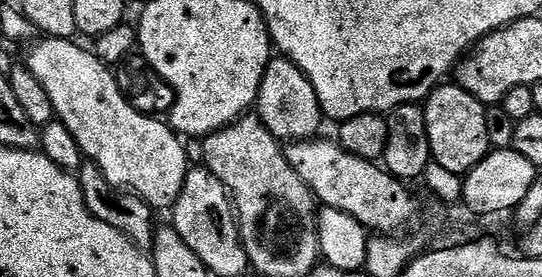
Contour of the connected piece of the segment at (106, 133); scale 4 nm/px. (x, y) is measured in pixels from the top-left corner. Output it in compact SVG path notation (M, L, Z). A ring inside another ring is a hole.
M41 39L28 50L30 53L27 68L43 85L47 99L51 99L56 120L62 121L67 131L75 135L75 143L79 143L82 154L101 168L102 175L114 187L121 191L128 190L134 197L140 197L154 211L172 210L177 203L177 197L183 191L185 176L191 168L182 138L164 120L137 113L117 85L114 70L102 63L96 52L89 50L88 53L87 50L80 49L77 43L73 39Z

